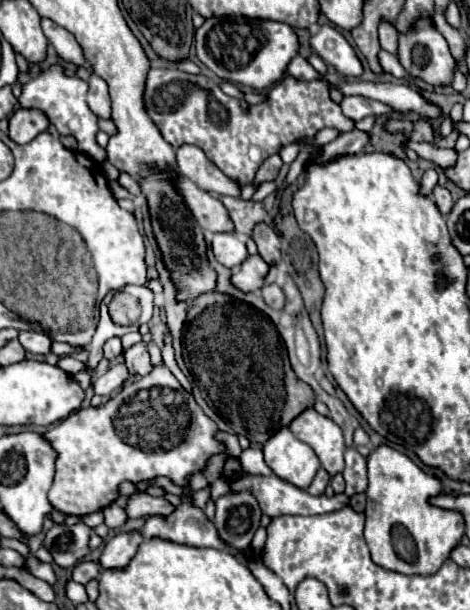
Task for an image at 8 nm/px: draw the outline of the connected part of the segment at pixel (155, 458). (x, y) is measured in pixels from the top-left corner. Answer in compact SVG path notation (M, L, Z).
M153 367L149 375L141 381L127 383L123 391L119 391L113 399L109 399L101 407L77 409L69 417L65 417L55 427L49 427L43 437L51 443L57 453L55 461L55 479L49 489L49 503L53 509L65 515L89 515L93 511L105 509L111 501L117 499L117 485L121 481L147 481L157 475L165 475L173 479L177 485L185 485L189 477L201 471L207 459L219 451L225 451L221 443L215 441L217 425L201 411L195 403L193 395L187 393L181 383L173 377L173 373L165 367Z

